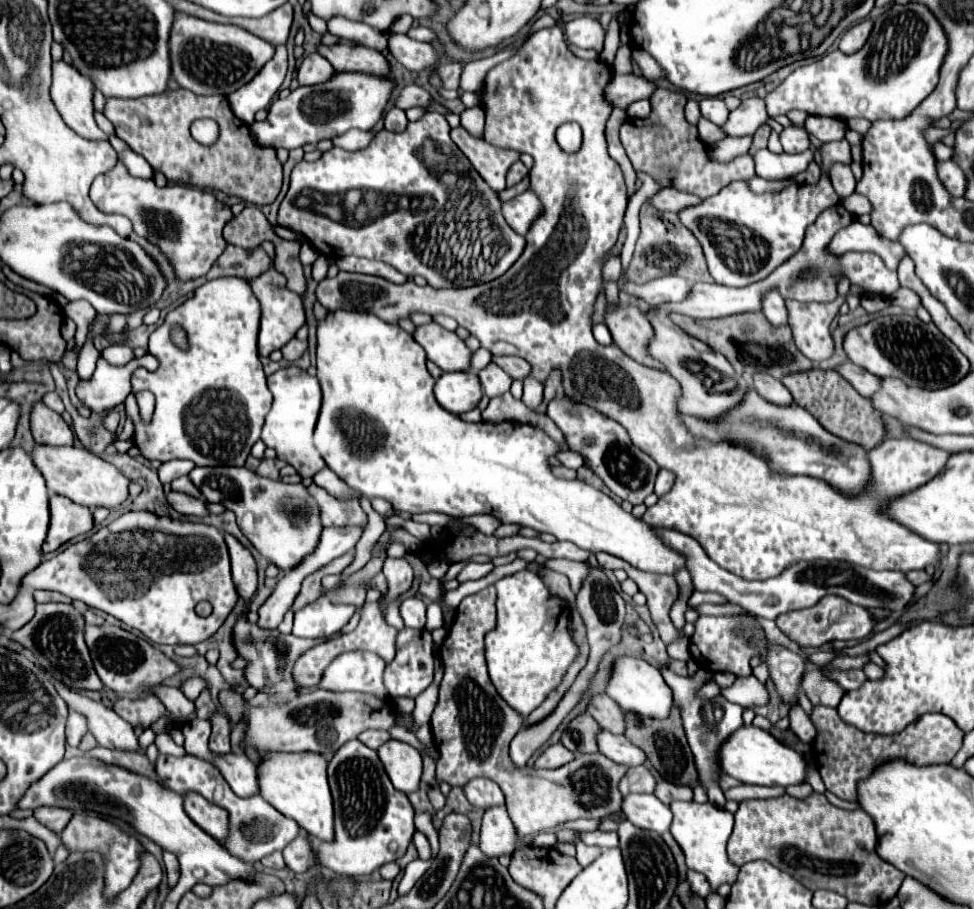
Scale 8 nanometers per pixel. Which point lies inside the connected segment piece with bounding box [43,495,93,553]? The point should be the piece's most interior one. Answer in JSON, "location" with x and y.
{"location":[68,520]}

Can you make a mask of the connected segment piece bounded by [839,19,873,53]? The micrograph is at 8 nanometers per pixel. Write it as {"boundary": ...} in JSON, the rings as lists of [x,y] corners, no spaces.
{"boundary":[[[865,19],[865,21],[853,25],[853,27],[841,37],[841,41],[839,41],[839,49],[841,49],[843,53],[855,53],[857,49],[861,49],[863,43],[867,41],[867,37],[869,37],[871,25],[873,25],[873,23],[871,23],[869,19]]]}

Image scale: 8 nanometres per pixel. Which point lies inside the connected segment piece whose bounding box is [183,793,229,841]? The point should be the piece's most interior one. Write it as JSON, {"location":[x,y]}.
{"location":[211,818]}

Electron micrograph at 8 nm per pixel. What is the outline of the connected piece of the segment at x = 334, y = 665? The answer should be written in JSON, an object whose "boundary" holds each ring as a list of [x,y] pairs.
{"boundary":[[[369,651],[343,653],[329,663],[317,687],[339,693],[341,691],[375,693],[387,699],[387,691],[383,687],[383,669],[385,669],[383,659]]]}

